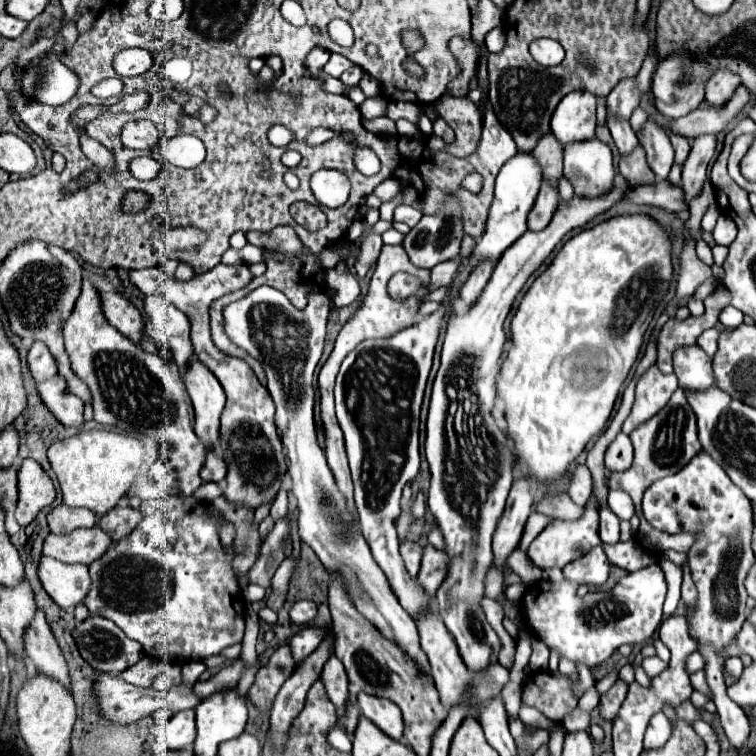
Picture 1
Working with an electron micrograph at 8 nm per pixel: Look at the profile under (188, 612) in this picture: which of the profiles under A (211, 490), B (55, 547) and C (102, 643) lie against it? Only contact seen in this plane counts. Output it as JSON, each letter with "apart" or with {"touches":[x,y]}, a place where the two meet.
{"A":{"touches":[201,501]},"B":{"touches":[102,554]},"C":{"touches":[121,630]}}

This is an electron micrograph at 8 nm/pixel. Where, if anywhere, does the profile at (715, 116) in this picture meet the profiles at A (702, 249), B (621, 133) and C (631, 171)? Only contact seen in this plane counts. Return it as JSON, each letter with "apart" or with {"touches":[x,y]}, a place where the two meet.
{"A":"apart","B":"apart","C":"apart"}

